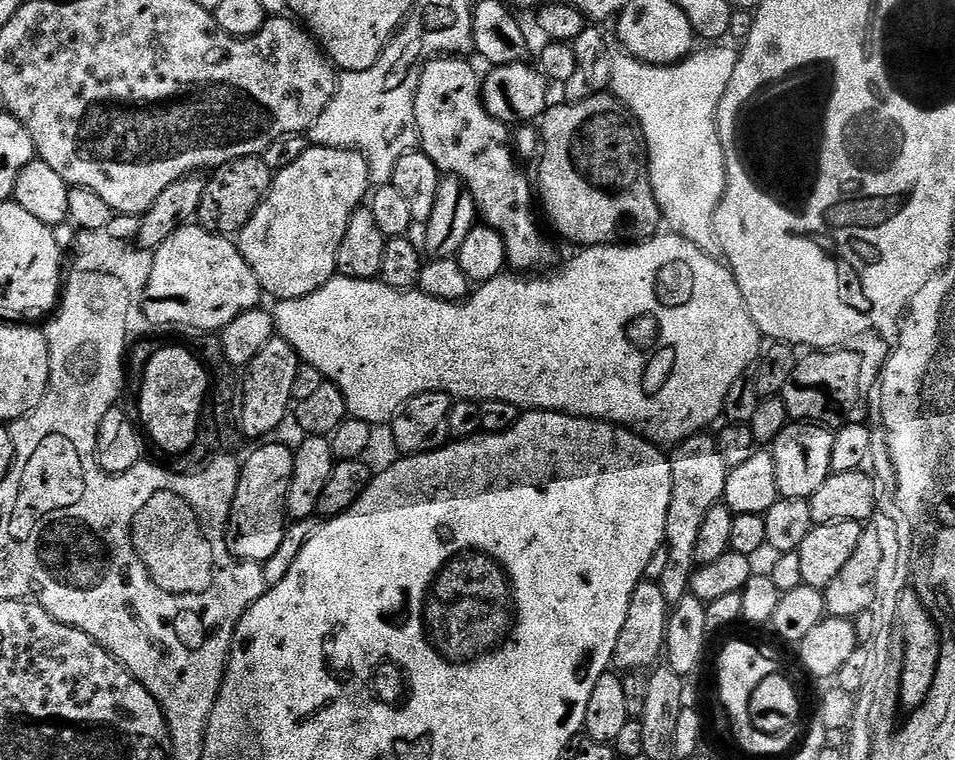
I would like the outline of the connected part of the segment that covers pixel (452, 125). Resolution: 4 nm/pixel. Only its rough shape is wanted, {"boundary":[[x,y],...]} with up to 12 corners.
{"boundary":[[460,54],[419,69],[419,151],[520,274],[551,269],[533,181]]}

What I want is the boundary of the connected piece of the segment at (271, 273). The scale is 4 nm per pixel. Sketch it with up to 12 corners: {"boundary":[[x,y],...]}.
{"boundary":[[310,146],[238,233],[276,300],[337,275],[371,184],[350,148]]}

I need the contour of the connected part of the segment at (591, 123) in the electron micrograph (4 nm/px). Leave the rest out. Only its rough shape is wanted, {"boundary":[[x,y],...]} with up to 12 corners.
{"boundary":[[611,94],[538,124],[538,200],[584,248],[651,240],[644,136]]}

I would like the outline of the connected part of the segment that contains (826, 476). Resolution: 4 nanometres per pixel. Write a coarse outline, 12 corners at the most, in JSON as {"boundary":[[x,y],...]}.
{"boundary":[[792,422],[772,441],[785,499],[827,487],[836,438],[819,423]]}

